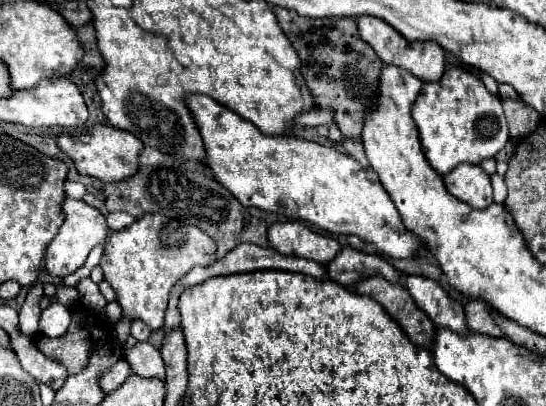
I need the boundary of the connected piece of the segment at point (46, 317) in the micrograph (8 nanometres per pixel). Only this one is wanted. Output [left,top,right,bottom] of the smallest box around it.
[39,303,71,337]

